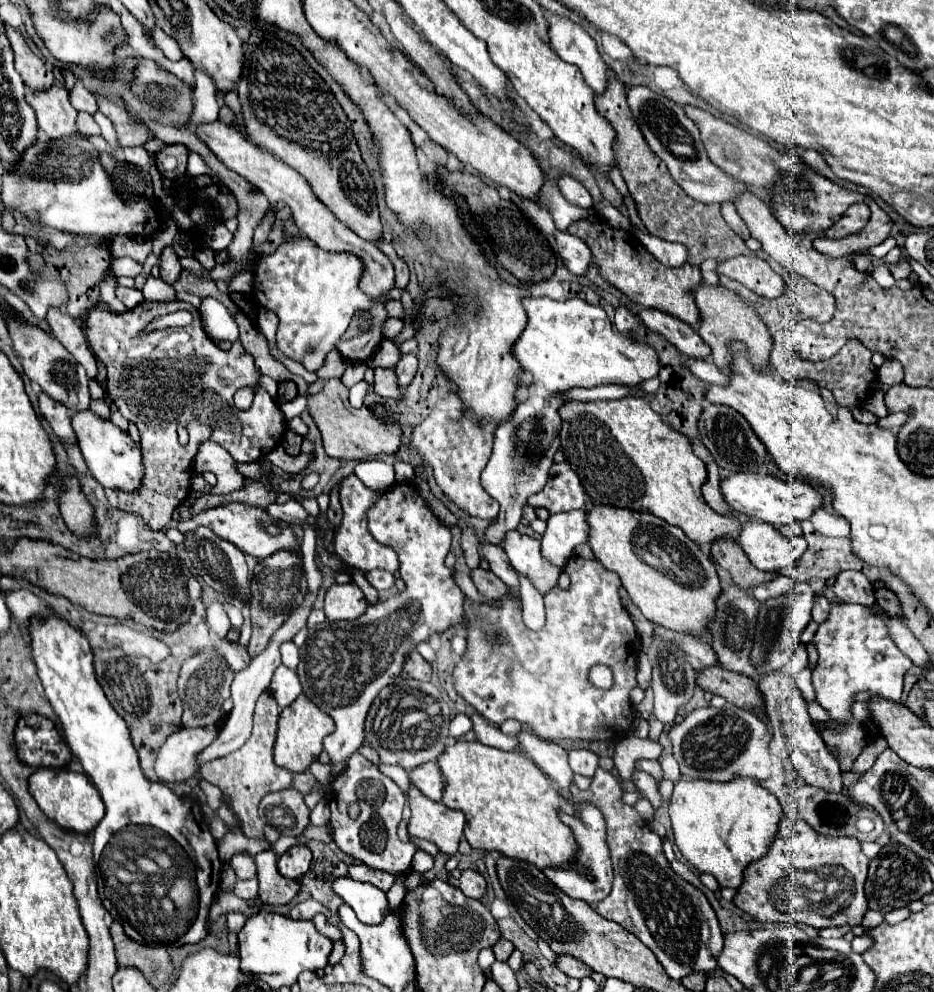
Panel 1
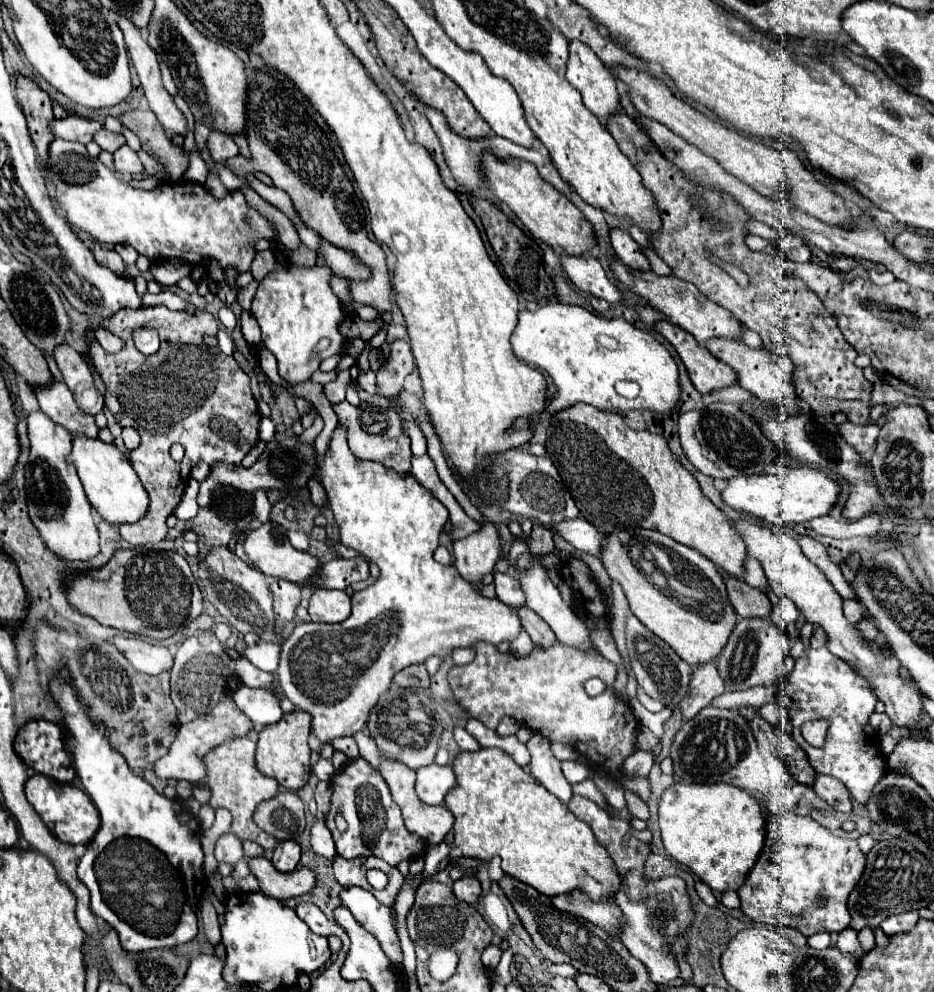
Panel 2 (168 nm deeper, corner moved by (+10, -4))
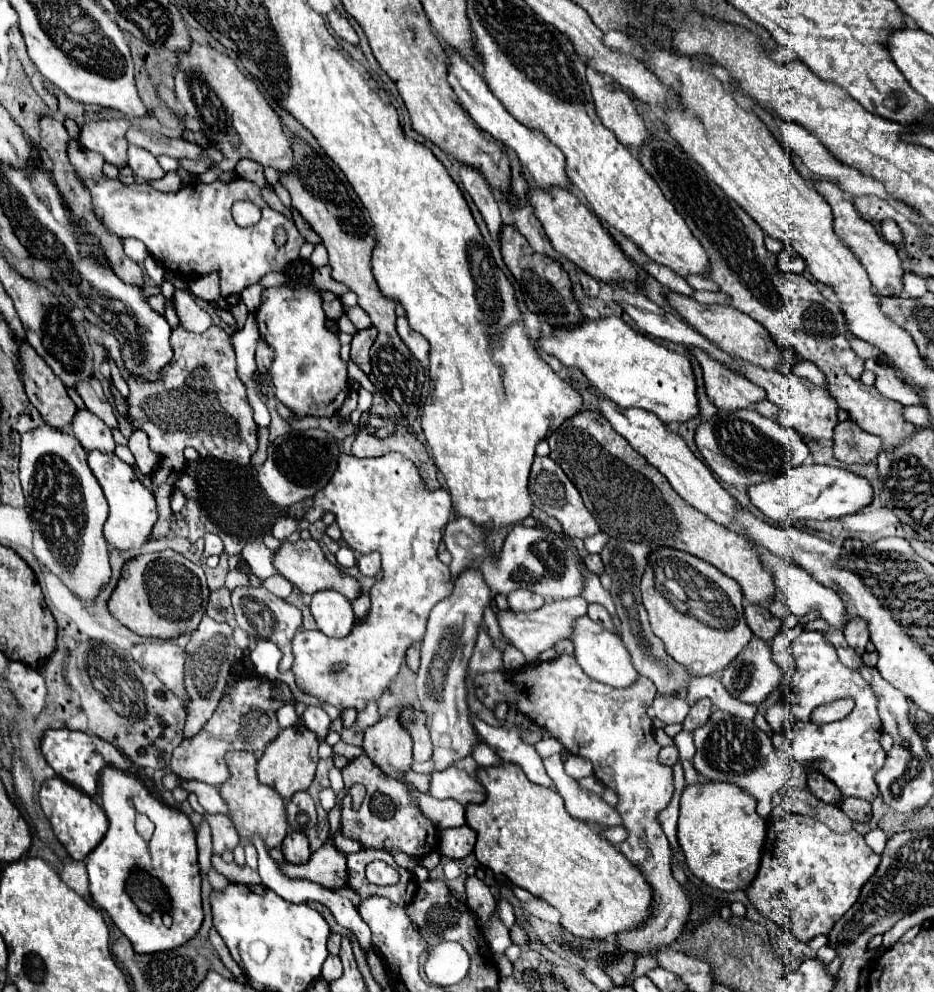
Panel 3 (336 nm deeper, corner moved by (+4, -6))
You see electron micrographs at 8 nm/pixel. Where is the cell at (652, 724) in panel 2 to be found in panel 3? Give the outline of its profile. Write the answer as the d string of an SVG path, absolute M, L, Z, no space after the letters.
M685 731L677 733L677 735L673 737L673 743L675 743L675 747L679 749L681 759L691 759L691 757L695 755L695 747L693 747L693 735L691 735L691 733L685 733Z

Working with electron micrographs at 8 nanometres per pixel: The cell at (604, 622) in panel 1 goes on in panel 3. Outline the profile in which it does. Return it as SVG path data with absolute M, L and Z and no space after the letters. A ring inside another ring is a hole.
M561 655L555 661L541 663L537 675L507 675L485 673L475 677L475 691L483 705L495 709L495 703L515 703L533 723L555 735L563 747L589 759L595 767L595 777L619 797L615 811L623 821L627 839L620 850L643 869L655 891L655 913L651 919L633 931L617 935L619 951L631 951L635 957L647 955L647 951L661 951L671 945L683 931L691 901L685 889L671 875L671 849L661 829L659 813L669 805L673 797L673 771L669 765L659 763L659 745L653 737L653 725L647 717L647 705L655 699L655 685L641 677L629 689L607 687L579 667L571 655ZM529 677L535 677L529 681Z

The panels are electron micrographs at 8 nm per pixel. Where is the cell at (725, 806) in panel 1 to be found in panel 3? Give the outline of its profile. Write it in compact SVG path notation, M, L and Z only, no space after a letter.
M723 781L687 785L681 795L677 837L693 875L721 891L747 889L757 875L767 821L755 811L755 799L739 787Z

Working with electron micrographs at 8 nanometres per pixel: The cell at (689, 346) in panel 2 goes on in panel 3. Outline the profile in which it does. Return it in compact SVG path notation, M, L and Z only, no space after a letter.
M693 349L693 355L703 367L707 395L715 407L725 411L753 409L755 403L765 399L765 391L747 377L729 371L725 365L717 363L701 349Z

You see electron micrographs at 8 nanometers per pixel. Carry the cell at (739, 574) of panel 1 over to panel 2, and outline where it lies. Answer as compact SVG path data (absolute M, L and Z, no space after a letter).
M723 573L729 601L737 615L741 617L767 617L771 613L771 601L765 593L759 589L753 589L751 585L737 581L737 577L729 577Z

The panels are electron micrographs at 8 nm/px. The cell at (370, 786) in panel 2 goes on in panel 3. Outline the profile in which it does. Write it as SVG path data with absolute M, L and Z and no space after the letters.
M357 757L353 759L343 771L343 781L345 781L345 789L349 791L353 785L363 785L365 787L365 799L361 803L359 809L353 809L353 801L351 795L347 793L343 797L343 819L341 819L341 833L345 837L353 837L357 841L361 841L363 847L373 847L373 849L399 849L411 857L421 857L433 851L433 843L435 843L435 835L437 829L435 825L419 811L417 801L413 799L411 791L397 779L383 775L383 771L379 771L377 765L371 763L369 757Z

